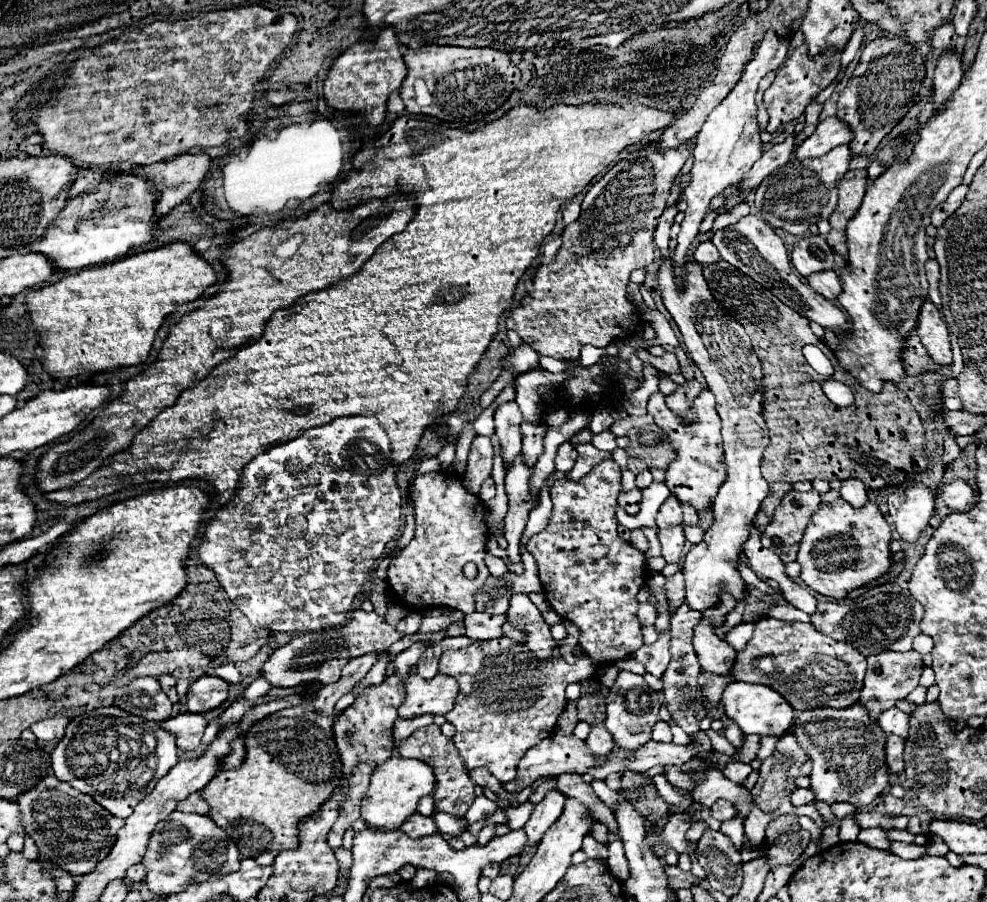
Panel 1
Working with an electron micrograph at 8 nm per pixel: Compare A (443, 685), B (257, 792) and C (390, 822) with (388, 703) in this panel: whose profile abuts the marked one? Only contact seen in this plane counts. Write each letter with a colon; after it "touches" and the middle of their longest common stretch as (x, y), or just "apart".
A: touches (405, 695)
B: touches (338, 750)
C: touches (383, 761)

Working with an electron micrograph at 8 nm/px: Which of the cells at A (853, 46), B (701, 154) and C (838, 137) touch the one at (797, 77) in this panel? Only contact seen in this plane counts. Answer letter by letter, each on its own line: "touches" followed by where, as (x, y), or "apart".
A: touches (841, 61)
B: touches (783, 61)
C: apart

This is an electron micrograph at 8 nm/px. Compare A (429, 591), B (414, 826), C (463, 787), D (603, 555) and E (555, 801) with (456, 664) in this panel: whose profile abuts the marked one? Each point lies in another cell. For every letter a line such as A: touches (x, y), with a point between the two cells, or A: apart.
A: apart
B: apart
C: touches (459, 755)
D: touches (592, 658)
E: apart

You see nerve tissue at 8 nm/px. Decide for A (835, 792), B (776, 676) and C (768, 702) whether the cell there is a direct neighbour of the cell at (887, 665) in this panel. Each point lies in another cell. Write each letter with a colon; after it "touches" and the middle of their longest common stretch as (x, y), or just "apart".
A: touches (867, 712)
B: touches (863, 679)
C: apart

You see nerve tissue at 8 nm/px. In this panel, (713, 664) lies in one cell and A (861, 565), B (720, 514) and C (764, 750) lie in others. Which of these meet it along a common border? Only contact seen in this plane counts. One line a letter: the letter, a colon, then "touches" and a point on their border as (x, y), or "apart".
A: apart
B: touches (719, 597)
C: apart

